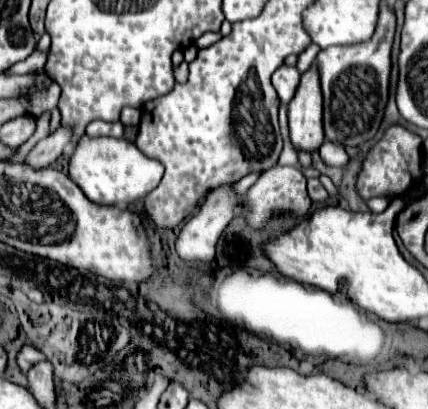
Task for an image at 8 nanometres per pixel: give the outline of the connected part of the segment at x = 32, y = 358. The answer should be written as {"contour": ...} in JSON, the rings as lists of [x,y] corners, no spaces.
{"contour":[[[24,345],[22,347],[22,351],[18,353],[18,365],[20,365],[20,369],[22,371],[28,371],[32,365],[36,365],[36,363],[40,363],[40,361],[44,361],[46,357],[44,357],[44,353],[40,353],[36,347],[32,347],[32,345]]]}

